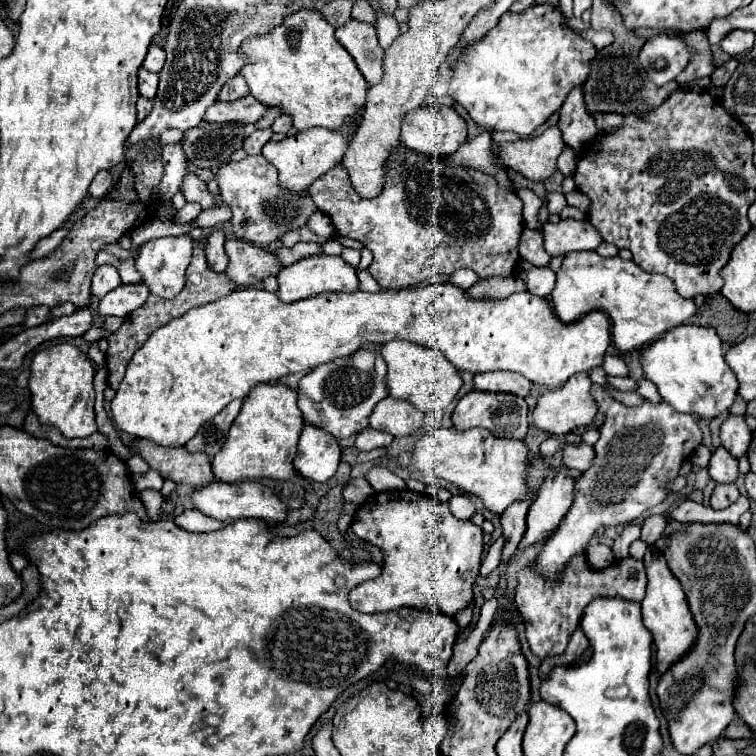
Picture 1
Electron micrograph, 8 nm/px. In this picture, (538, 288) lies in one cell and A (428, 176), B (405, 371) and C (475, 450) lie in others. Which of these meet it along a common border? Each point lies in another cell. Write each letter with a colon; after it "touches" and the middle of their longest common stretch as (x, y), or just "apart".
A: touches (517, 266)
B: apart
C: apart

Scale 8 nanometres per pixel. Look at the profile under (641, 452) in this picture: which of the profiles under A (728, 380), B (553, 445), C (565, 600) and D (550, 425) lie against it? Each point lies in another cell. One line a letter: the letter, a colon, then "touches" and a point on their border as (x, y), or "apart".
A: touches (679, 411)
B: apart
C: touches (558, 571)
D: touches (594, 398)

